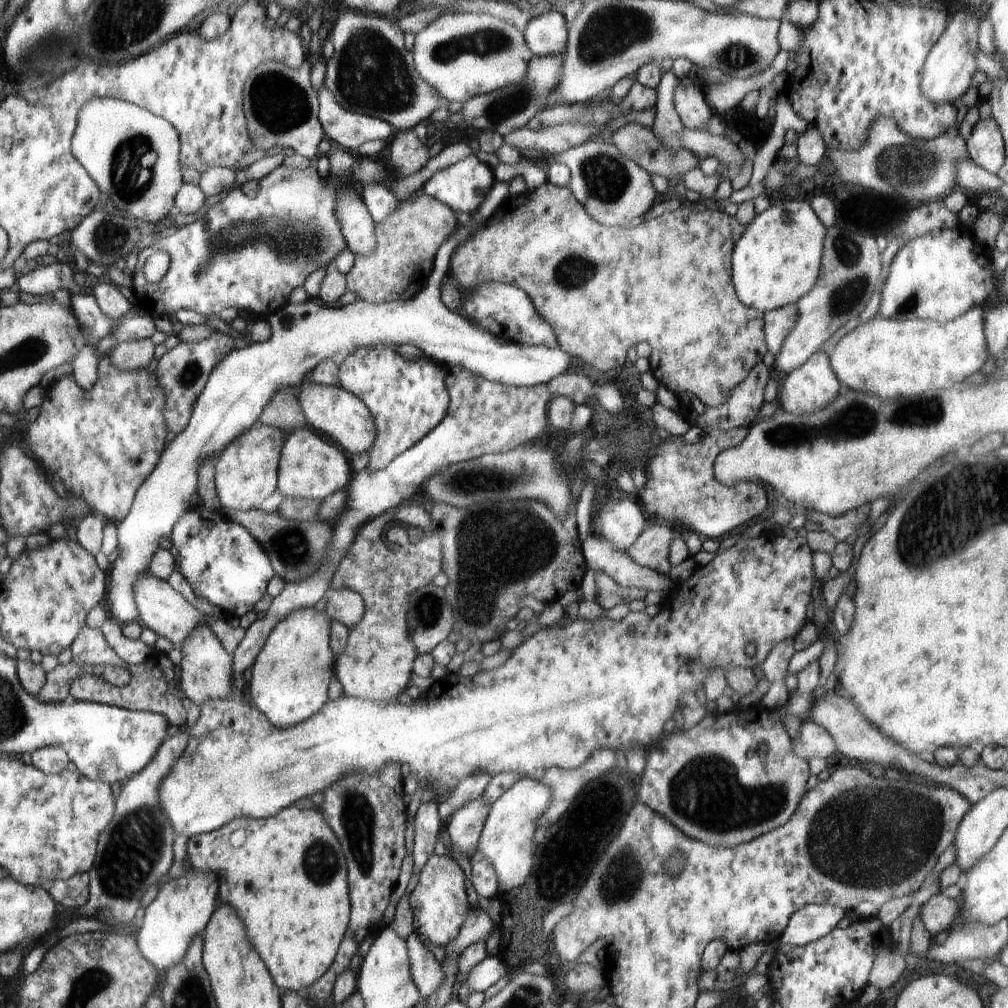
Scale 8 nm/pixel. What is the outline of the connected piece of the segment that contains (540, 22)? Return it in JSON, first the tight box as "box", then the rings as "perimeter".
{"box":[524,10,569,58],"perimeter":[[[545,10],[532,18],[524,32],[528,47],[535,58],[564,54],[567,49],[569,29],[559,11]]]}

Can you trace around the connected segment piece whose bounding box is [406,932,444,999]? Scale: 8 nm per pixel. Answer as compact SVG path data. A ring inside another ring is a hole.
M415 932L408 936L406 942L410 955L411 976L419 990L419 996L426 999L432 994L439 993L440 986L444 983L442 966L420 942Z

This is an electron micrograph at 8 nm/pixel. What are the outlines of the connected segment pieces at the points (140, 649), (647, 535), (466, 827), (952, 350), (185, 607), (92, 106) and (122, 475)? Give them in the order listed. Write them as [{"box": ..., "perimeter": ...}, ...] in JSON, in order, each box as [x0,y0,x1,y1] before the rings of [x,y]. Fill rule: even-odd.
[{"box":[100,616,154,664],"perimeter":[[[113,616],[107,617],[100,630],[106,636],[107,643],[119,655],[119,658],[127,664],[141,664],[149,658],[154,648],[147,646],[142,640],[129,640],[124,637],[122,626]]]},{"box":[624,521,678,574],"perimeter":[[[650,521],[644,526],[631,549],[624,550],[624,554],[628,554],[642,567],[658,570],[660,574],[670,574],[670,544],[678,535],[678,529],[671,528],[661,521]]]},{"box":[446,796,489,856],"perimeter":[[[484,796],[468,802],[460,810],[452,814],[452,819],[446,824],[450,835],[450,848],[454,854],[472,856],[478,850],[478,838],[482,832],[489,807]]]},{"box":[830,307,988,398],"perimeter":[[[973,307],[952,321],[940,320],[895,320],[876,316],[867,323],[860,324],[848,333],[836,346],[830,363],[839,383],[852,390],[870,392],[880,398],[899,398],[922,395],[928,390],[941,390],[953,387],[965,380],[976,380],[979,371],[988,360],[988,342],[985,332],[985,308]]]},{"box":[135,574,204,648],"perimeter":[[[144,574],[135,585],[135,602],[140,610],[140,624],[144,628],[154,631],[158,637],[167,638],[175,648],[179,648],[182,642],[187,642],[196,626],[204,621],[204,614],[192,606],[186,598],[183,598],[167,581],[162,581],[151,575]]]},{"box":[70,96,185,223],"perimeter":[[[96,96],[83,106],[80,128],[75,130],[70,150],[87,174],[98,184],[100,193],[109,196],[117,209],[127,212],[136,221],[157,223],[162,220],[172,210],[174,198],[185,182],[180,163],[180,140],[176,130],[164,118],[118,98]]]},{"box":[26,356,167,525],"perimeter":[[[107,356],[100,358],[98,365],[98,380],[92,386],[91,390],[83,389],[76,382],[75,374],[69,376],[62,376],[58,378],[56,382],[52,382],[53,385],[45,387],[44,401],[40,406],[40,416],[26,428],[26,442],[28,442],[28,448],[32,450],[32,454],[36,457],[39,464],[50,474],[58,474],[58,478],[62,480],[66,490],[73,495],[73,497],[82,498],[83,502],[88,504],[90,512],[98,512],[98,514],[104,514],[107,517],[107,522],[118,525],[124,521],[124,518],[128,515],[130,508],[132,507],[135,495],[138,493],[140,486],[147,481],[148,474],[154,473],[156,464],[160,462],[160,452],[164,450],[166,446],[166,413],[167,413],[167,396],[160,390],[159,383],[156,382],[156,376],[150,374],[148,369],[144,370],[119,370],[118,367],[112,366],[112,362]]]}]

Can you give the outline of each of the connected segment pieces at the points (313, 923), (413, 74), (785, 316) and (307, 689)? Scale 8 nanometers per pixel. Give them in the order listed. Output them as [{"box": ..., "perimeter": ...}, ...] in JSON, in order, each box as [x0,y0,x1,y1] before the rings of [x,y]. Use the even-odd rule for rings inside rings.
[{"box":[187,808,349,993],"perimeter":[[[288,808],[284,814],[272,818],[236,818],[219,830],[192,838],[187,844],[188,859],[195,866],[218,872],[218,903],[232,906],[239,918],[244,918],[252,947],[267,964],[276,986],[292,992],[302,993],[304,986],[314,986],[327,972],[335,962],[334,956],[349,924],[346,860],[342,844],[330,828],[318,810]]]},{"box":[324,10,451,132],"perimeter":[[[348,10],[341,13],[330,32],[330,42],[333,44],[334,54],[328,58],[326,64],[326,79],[324,86],[330,90],[334,100],[347,112],[367,115],[388,122],[397,132],[406,132],[412,129],[420,129],[420,125],[432,112],[440,108],[451,108],[449,104],[436,94],[430,86],[419,76],[414,68],[415,60],[412,60],[412,52],[404,48],[404,32],[395,22],[388,22],[386,16],[373,15],[358,16],[358,11]]]},{"box":[763,304,798,355],"perimeter":[[[795,304],[782,306],[780,309],[766,310],[763,320],[766,324],[767,352],[776,355],[782,348],[784,336],[790,334],[790,330],[796,326],[798,310]]]},{"box":[249,608,334,729],"perimeter":[[[304,608],[291,613],[279,625],[263,646],[263,651],[256,658],[249,678],[249,690],[255,708],[266,715],[272,726],[280,729],[292,728],[314,717],[326,705],[328,684],[334,674],[334,650],[331,648],[331,619],[325,612],[313,608]]]}]

